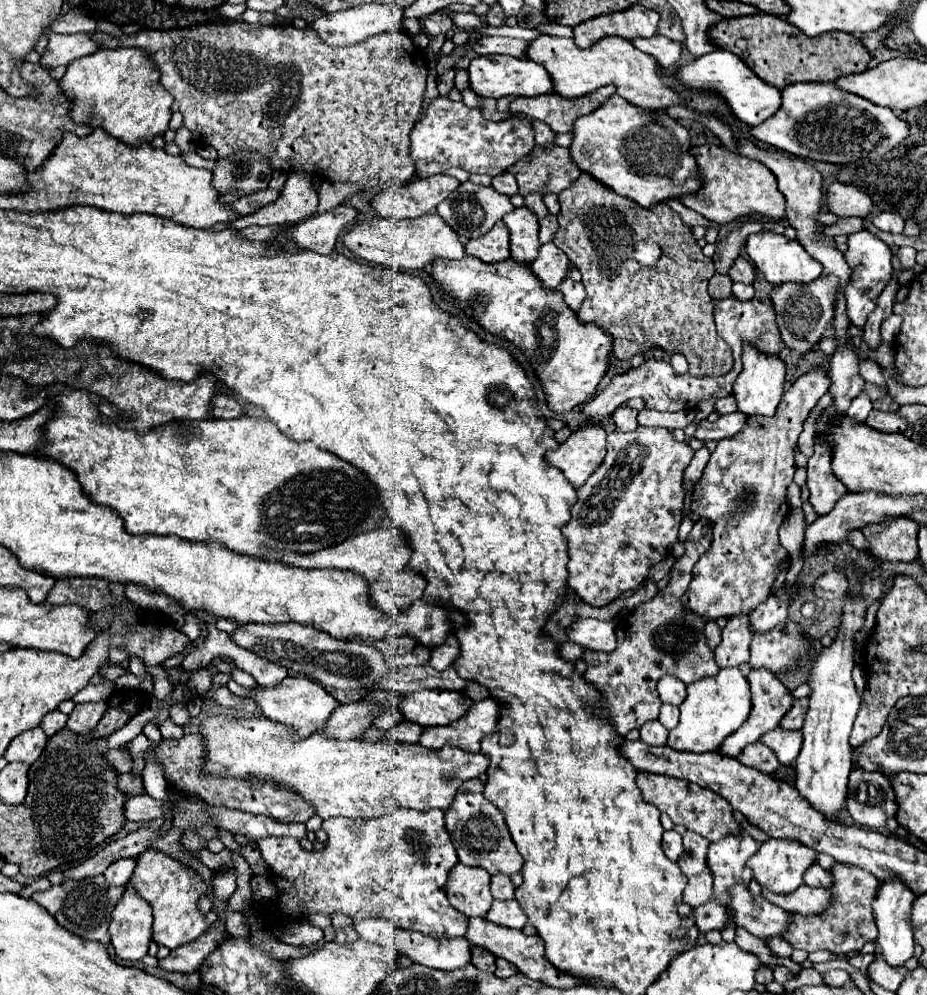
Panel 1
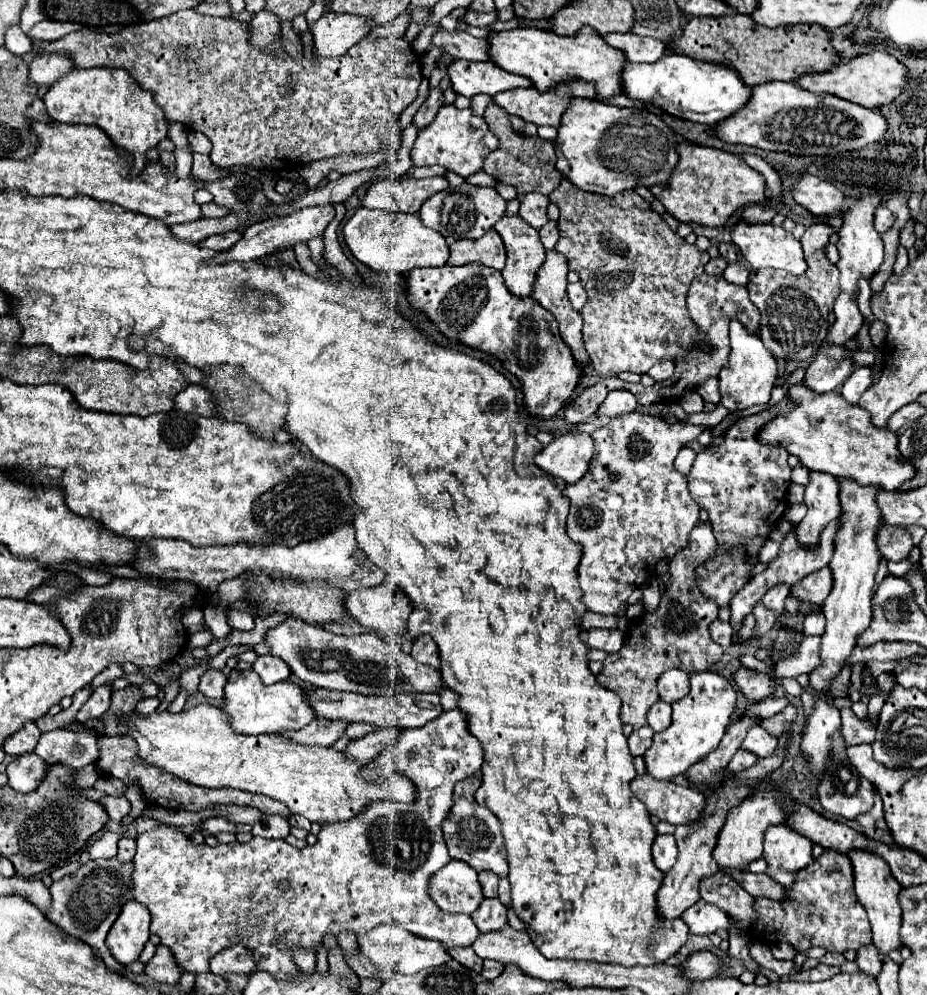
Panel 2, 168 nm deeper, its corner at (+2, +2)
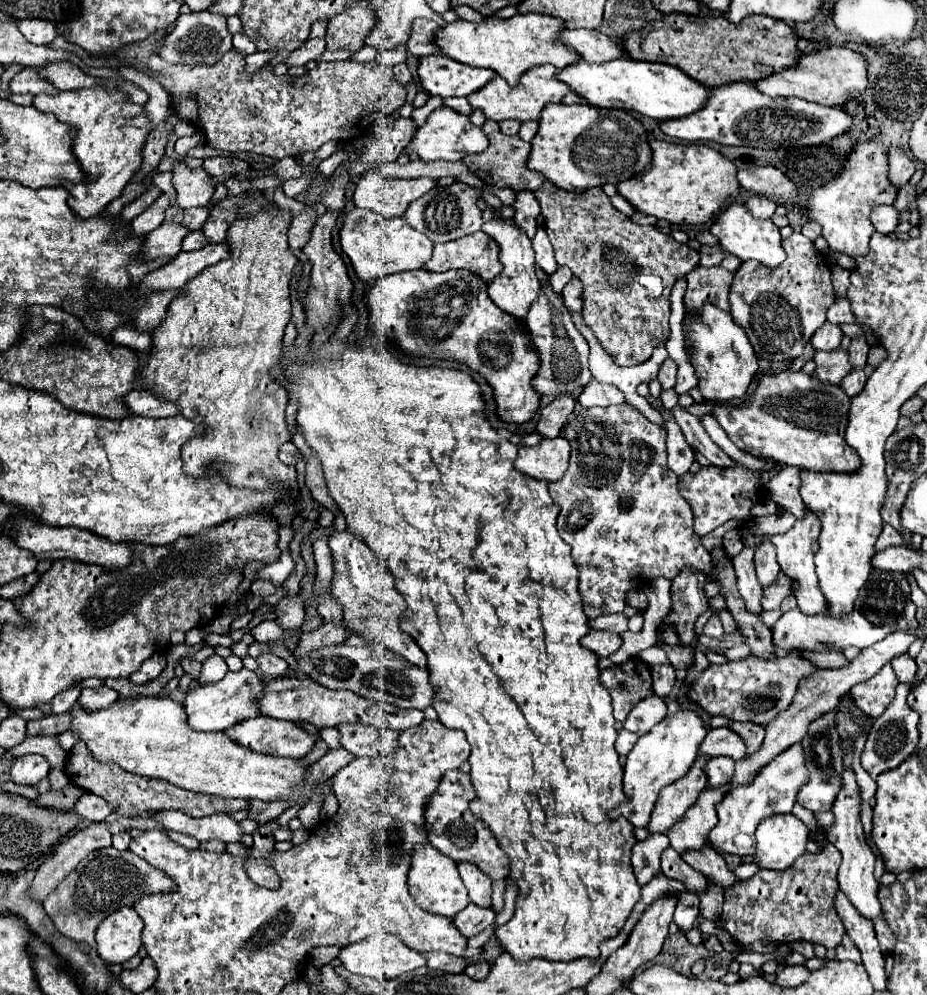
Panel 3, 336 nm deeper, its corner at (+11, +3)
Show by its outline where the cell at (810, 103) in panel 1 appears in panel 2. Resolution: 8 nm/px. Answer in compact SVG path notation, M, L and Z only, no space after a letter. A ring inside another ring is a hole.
M766 82L754 86L750 102L716 126L716 134L724 142L796 156L828 156L860 150L868 144L882 142L886 130L888 122L880 110L864 108L832 94L814 94L796 86L796 82Z

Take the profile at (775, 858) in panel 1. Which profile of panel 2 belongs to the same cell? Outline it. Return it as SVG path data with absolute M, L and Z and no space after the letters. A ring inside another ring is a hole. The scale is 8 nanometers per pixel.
M778 824L764 834L762 858L770 870L798 872L812 862L812 842L786 824Z

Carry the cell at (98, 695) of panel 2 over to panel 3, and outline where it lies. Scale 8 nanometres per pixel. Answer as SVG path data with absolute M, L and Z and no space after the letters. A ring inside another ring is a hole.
M103 685L101 689L83 689L81 697L79 697L79 703L85 709L99 711L99 709L105 709L105 707L113 705L117 699L119 699L119 693Z

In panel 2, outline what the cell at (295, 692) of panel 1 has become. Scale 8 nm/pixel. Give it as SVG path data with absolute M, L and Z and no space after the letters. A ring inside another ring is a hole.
M232 670L228 678L224 710L232 718L232 728L238 734L254 734L254 736L300 730L314 720L314 710L306 706L306 692L302 686L290 680L266 686L254 672L238 672L238 670Z

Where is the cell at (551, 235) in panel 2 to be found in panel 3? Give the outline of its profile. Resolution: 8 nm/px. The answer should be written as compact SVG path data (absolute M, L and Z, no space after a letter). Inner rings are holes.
M541 227L537 229L537 235L533 239L533 249L535 249L535 261L537 261L537 265L547 275L553 275L559 269L559 265L557 265L557 261L553 257L553 247L551 247L551 243L547 239L547 233Z

